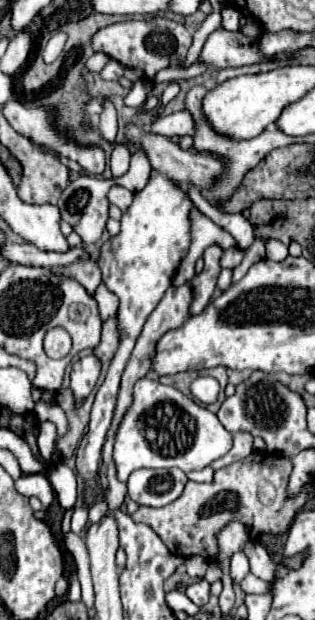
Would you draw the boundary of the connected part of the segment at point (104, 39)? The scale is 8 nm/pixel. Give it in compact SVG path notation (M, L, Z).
M155 16L155 18L147 18L147 20L127 20L127 22L117 22L117 24L105 26L93 34L91 48L95 52L111 54L115 60L119 60L125 66L143 68L145 74L151 78L167 66L183 64L187 50L191 46L191 40L193 40L193 34L183 24L173 22L169 18Z

